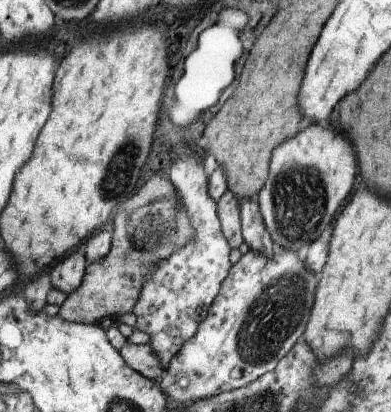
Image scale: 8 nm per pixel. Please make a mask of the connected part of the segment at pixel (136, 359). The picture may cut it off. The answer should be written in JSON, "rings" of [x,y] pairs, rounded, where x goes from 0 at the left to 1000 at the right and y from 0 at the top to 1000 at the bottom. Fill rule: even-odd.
{"rings":[[[327,835],[309,847],[309,854],[322,879],[345,900],[363,905],[373,917],[412,925],[425,896],[386,835]]]}

